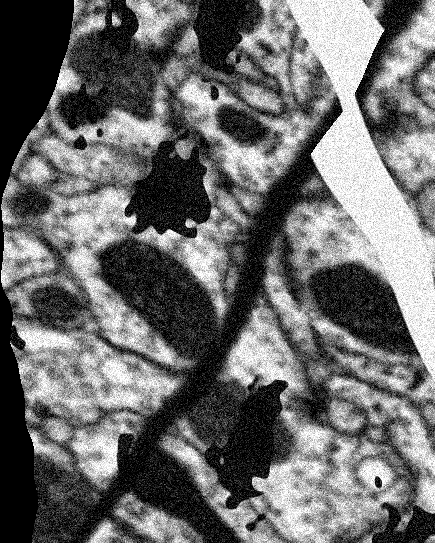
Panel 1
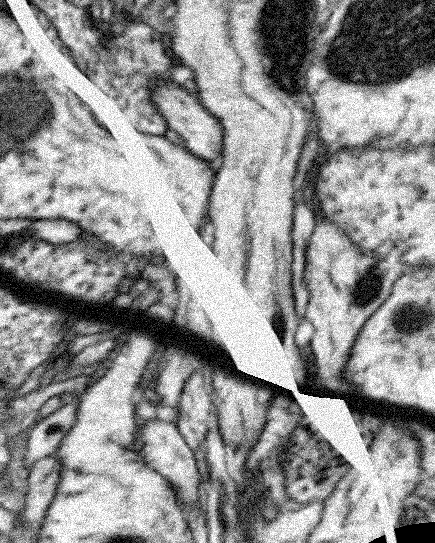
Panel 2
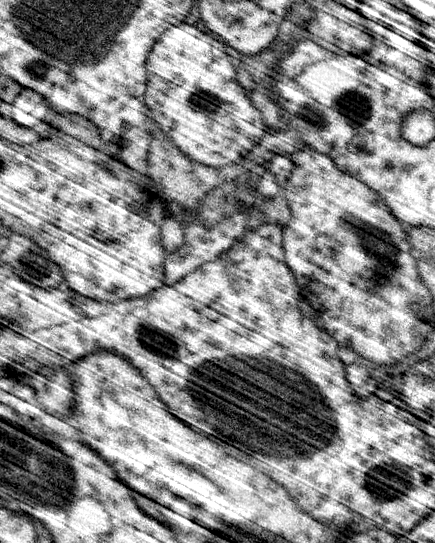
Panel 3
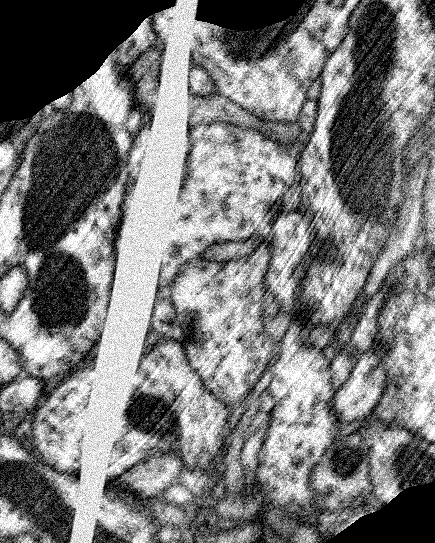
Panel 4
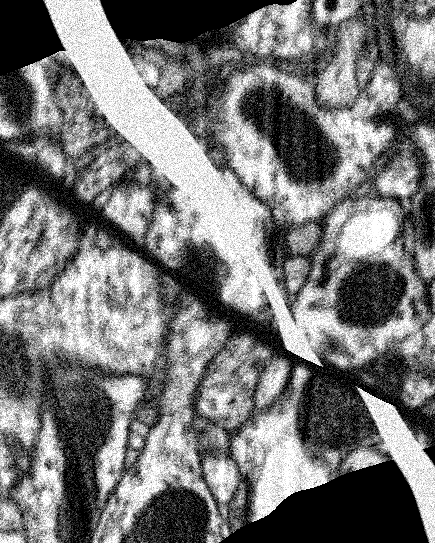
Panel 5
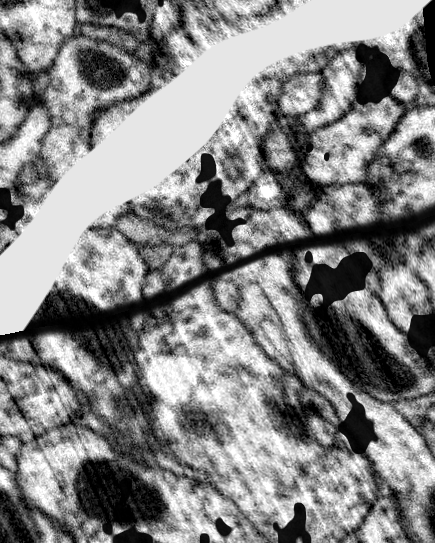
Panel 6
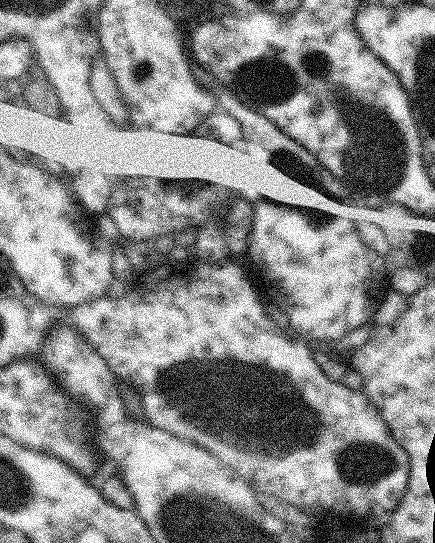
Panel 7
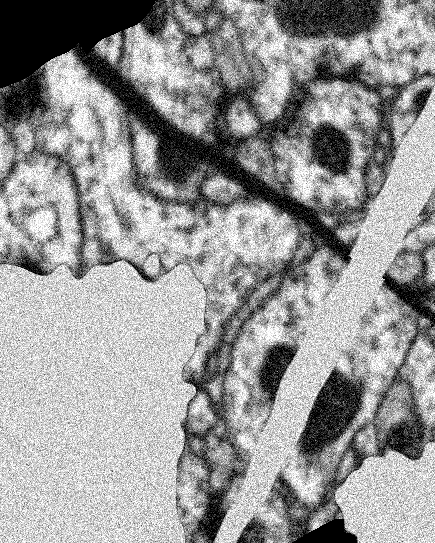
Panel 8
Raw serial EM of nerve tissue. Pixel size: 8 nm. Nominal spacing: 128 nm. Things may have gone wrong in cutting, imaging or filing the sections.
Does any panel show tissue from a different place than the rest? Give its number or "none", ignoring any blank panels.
2

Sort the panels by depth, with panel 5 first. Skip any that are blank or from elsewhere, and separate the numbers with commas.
5, 4, 7, 3, 8, 1, 6

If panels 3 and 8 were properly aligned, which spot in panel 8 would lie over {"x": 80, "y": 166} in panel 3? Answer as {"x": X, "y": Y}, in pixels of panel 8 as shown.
{"x": 192, "y": 78}

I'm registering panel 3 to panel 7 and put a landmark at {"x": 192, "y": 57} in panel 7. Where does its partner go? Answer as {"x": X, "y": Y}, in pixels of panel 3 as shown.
{"x": 240, "y": 86}

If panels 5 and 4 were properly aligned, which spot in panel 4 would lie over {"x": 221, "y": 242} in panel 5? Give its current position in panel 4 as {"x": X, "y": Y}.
{"x": 223, "y": 350}

